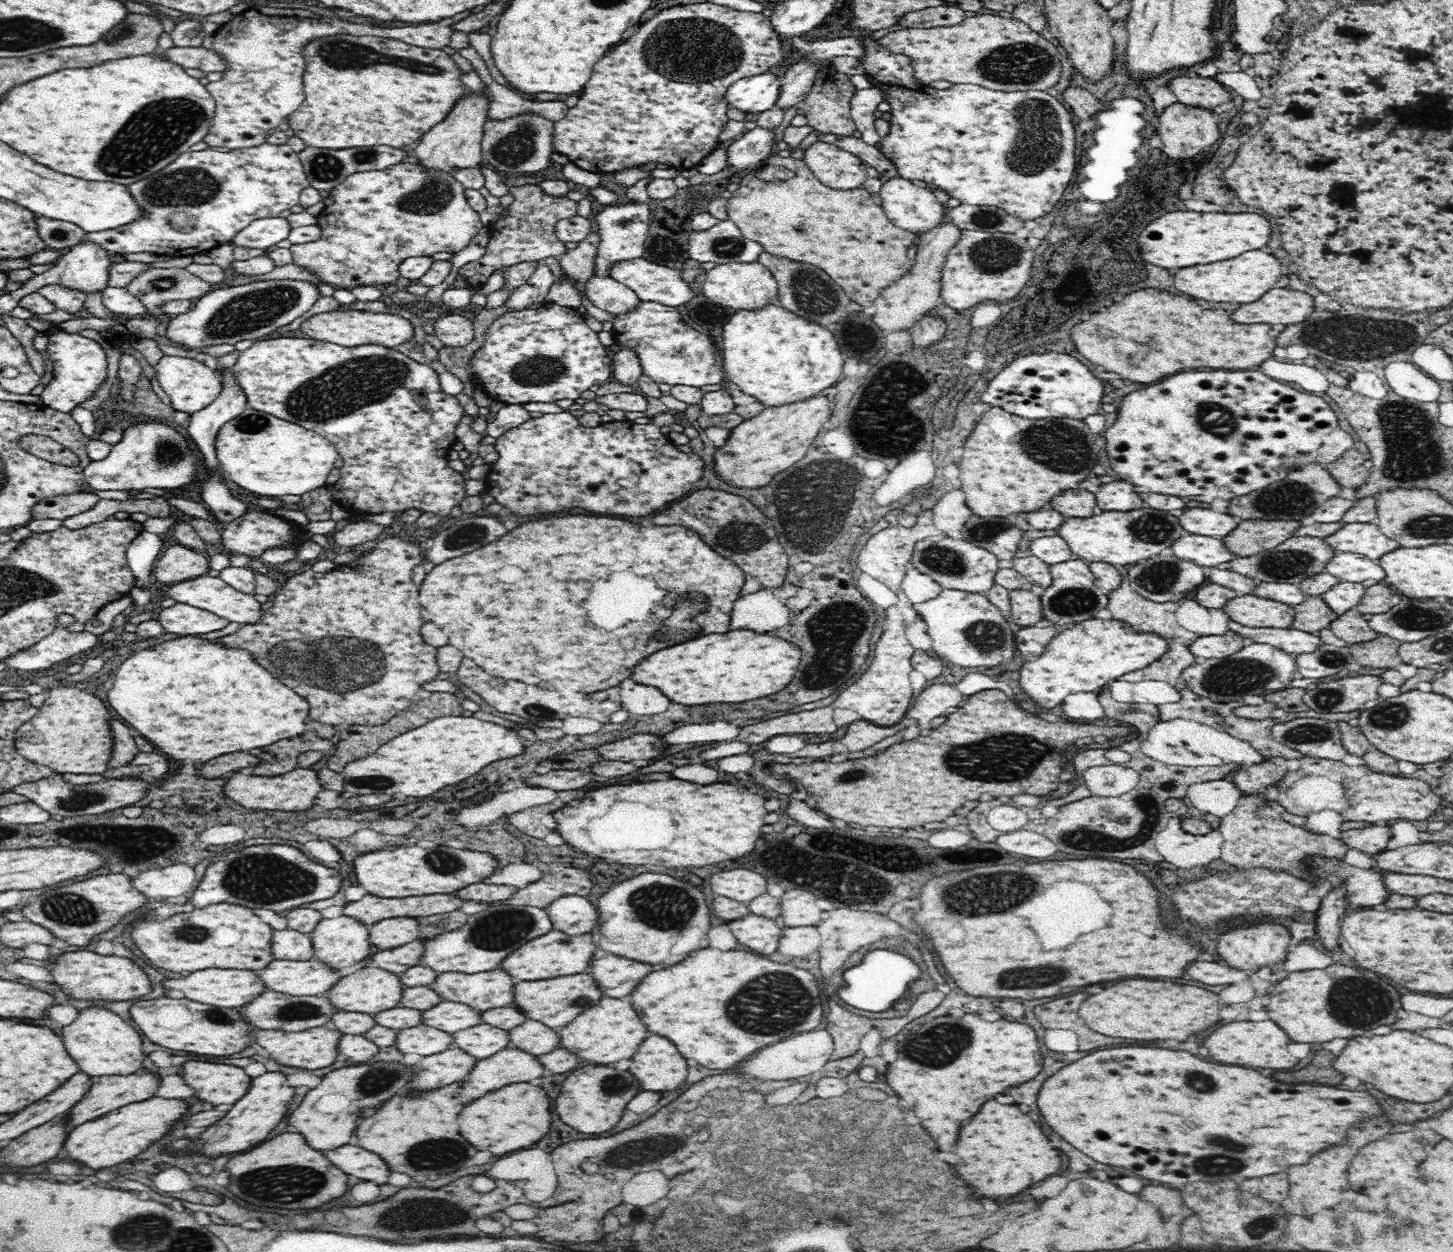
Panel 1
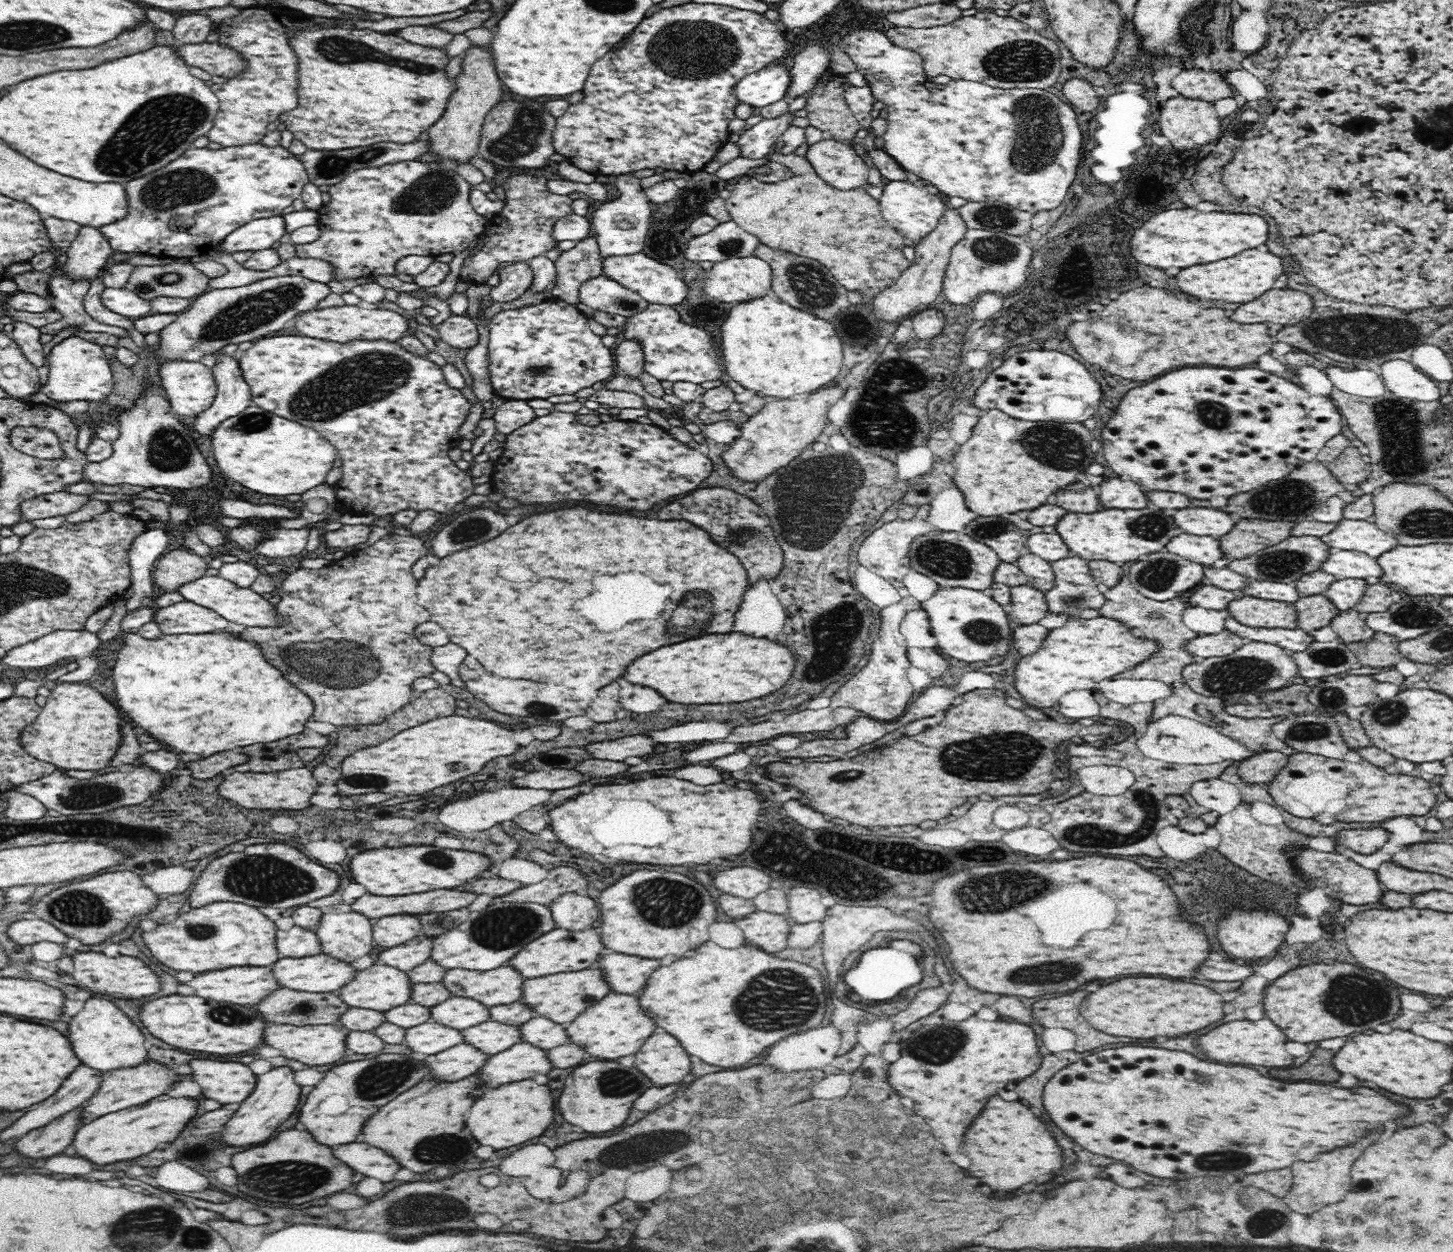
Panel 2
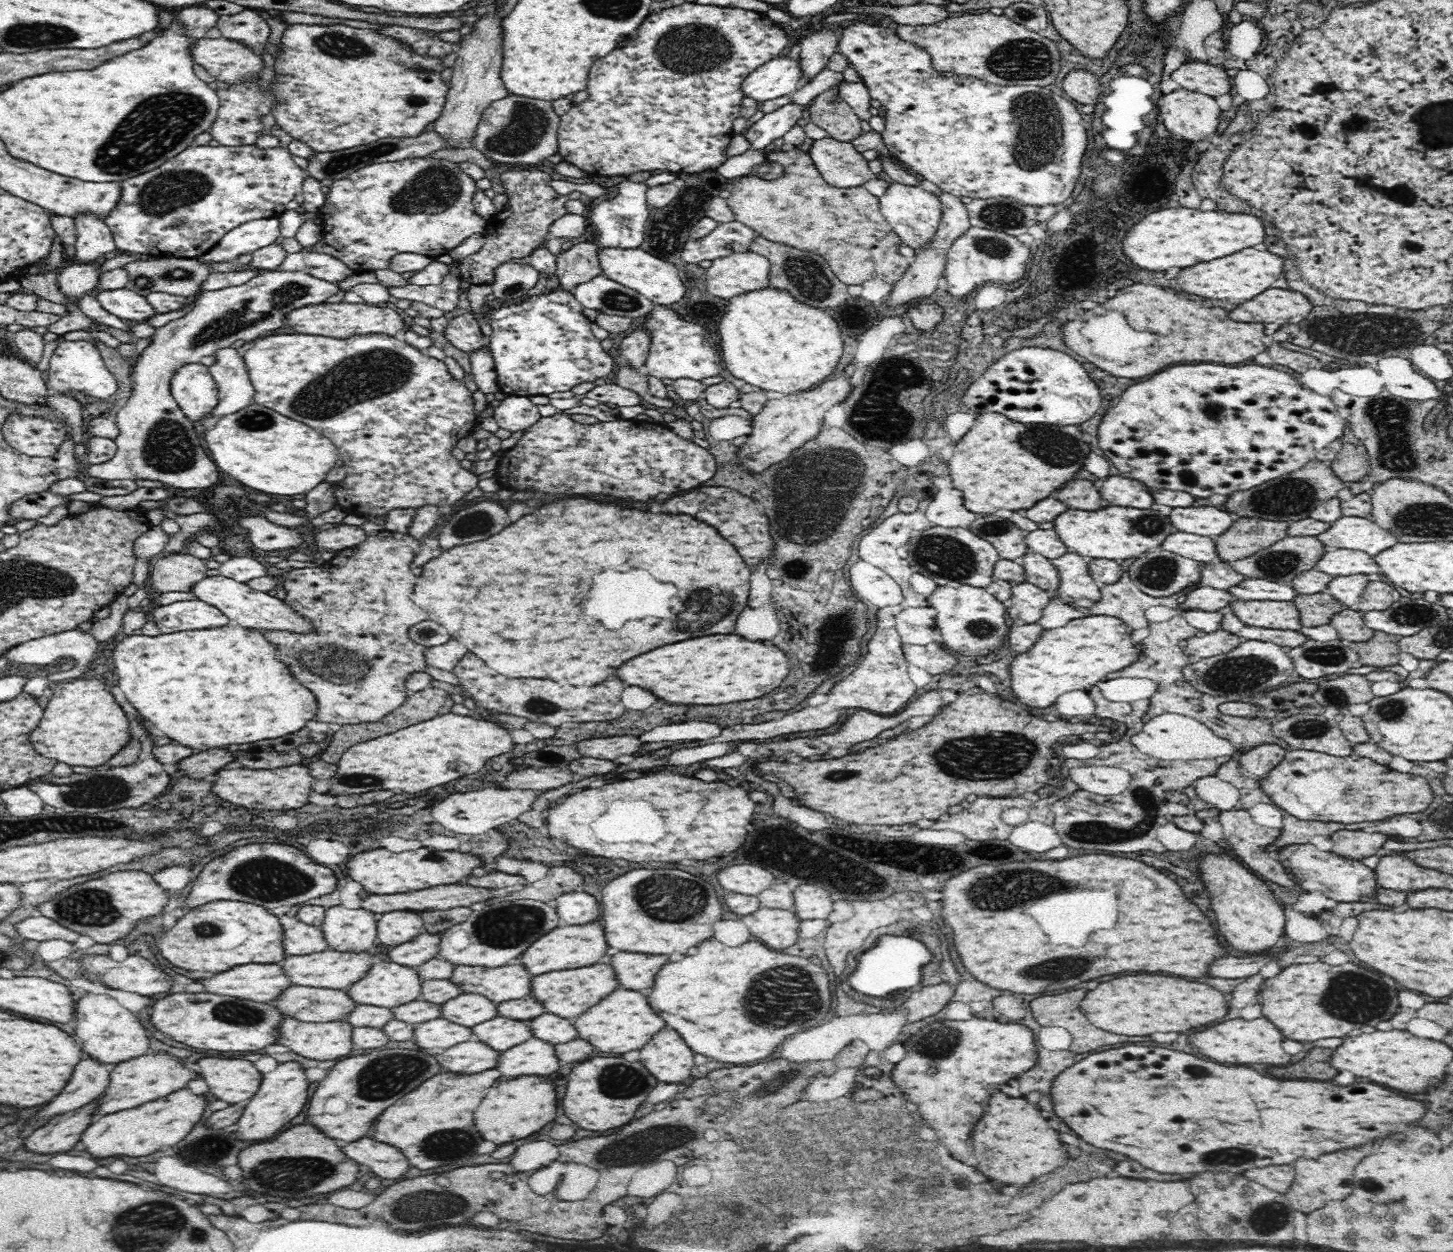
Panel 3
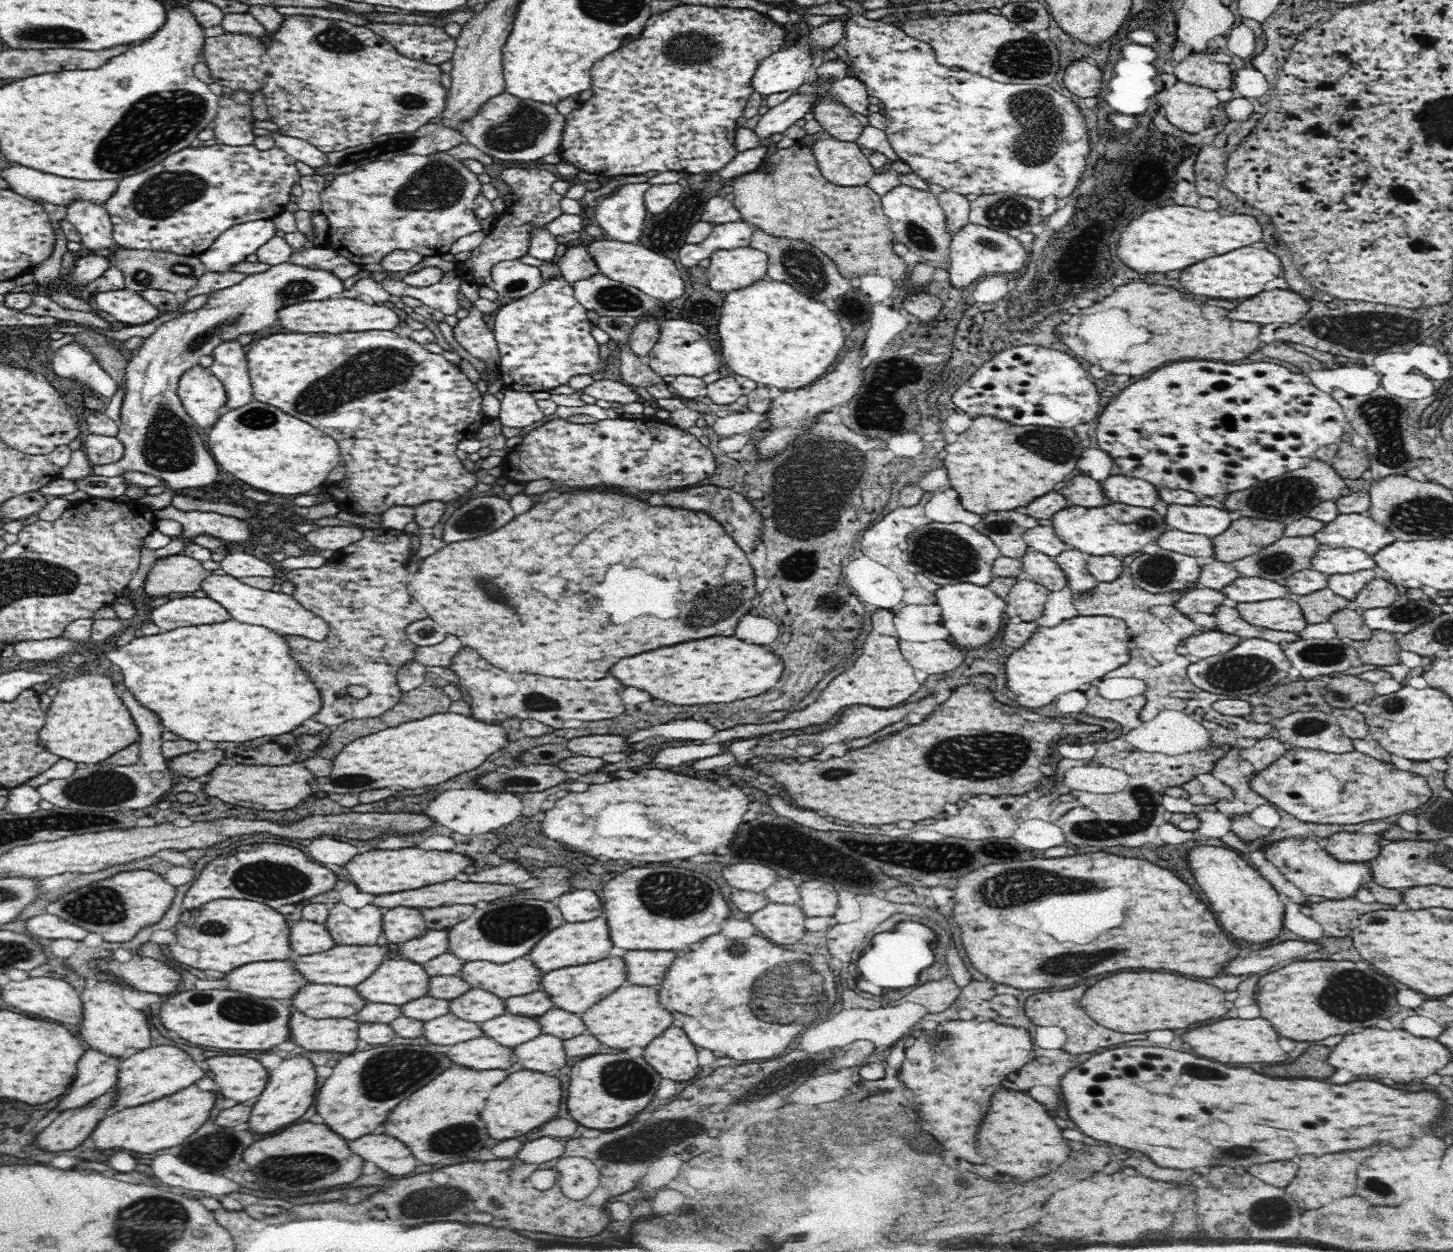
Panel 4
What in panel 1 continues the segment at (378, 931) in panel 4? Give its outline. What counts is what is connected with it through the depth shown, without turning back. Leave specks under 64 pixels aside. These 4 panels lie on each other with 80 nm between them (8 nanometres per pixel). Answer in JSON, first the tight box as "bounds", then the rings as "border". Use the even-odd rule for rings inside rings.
{"bounds":[310,915,370,969],"border":[[[341,915],[320,920],[310,933],[315,957],[336,969],[369,959],[370,942],[366,924],[358,917]]]}

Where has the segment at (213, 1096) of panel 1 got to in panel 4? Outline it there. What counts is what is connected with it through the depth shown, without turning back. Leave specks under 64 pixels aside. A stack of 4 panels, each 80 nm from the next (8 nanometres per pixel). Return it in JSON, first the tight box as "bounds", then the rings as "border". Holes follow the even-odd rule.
{"bounds":[206,1056,268,1100],"border":[[[214,1056],[206,1064],[214,1082],[220,1086],[218,1092],[228,1100],[252,1100],[262,1094],[268,1082],[264,1066],[248,1056]]]}

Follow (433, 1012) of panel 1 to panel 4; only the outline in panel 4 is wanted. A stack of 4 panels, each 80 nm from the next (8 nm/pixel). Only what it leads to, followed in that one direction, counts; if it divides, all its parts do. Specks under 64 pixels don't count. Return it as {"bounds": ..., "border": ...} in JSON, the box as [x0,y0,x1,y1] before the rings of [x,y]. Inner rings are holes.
{"bounds":[449,988,506,1024],"border":[[[471,988],[449,1004],[450,1014],[480,1024],[506,1013],[506,999],[484,988]]]}

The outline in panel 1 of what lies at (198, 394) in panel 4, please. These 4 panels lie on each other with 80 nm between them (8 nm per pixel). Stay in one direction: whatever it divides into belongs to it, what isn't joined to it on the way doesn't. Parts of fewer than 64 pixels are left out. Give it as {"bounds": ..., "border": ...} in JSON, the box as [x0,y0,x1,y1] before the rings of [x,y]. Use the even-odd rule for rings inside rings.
{"bounds":[155,355,221,413],"border":[[[164,355],[155,364],[155,374],[162,390],[170,397],[170,406],[180,412],[197,413],[216,399],[221,392],[219,376],[214,370],[192,357]]]}

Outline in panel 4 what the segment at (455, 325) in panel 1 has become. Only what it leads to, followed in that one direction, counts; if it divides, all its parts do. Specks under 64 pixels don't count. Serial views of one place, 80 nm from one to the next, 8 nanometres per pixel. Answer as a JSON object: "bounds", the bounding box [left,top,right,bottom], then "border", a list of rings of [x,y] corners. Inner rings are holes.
{"bounds":[452,306,500,373],"border":[[[475,306],[470,307],[468,316],[458,321],[452,332],[456,342],[472,356],[485,362],[487,367],[498,373],[500,355],[489,319]]]}

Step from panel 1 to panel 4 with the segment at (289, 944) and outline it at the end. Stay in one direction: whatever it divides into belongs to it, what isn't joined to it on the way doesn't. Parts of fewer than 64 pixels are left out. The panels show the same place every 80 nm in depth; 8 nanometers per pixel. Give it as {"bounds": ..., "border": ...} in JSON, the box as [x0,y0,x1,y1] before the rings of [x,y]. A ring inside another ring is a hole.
{"bounds":[290,921,336,956],"border":[[[298,921],[290,928],[291,950],[293,956],[305,956],[327,952],[336,946],[335,940],[325,924],[316,922]]]}

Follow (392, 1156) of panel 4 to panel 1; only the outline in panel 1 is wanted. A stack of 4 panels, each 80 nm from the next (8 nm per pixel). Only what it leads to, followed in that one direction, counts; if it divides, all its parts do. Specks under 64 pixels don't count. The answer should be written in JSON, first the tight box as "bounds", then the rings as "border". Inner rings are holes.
{"bounds":[328,1146,390,1184],"border":[[[342,1146],[332,1152],[328,1152],[332,1164],[335,1164],[342,1172],[352,1174],[360,1180],[371,1180],[376,1184],[386,1184],[390,1176],[390,1165],[384,1164],[386,1160],[380,1160],[371,1150],[364,1150],[360,1146]]]}

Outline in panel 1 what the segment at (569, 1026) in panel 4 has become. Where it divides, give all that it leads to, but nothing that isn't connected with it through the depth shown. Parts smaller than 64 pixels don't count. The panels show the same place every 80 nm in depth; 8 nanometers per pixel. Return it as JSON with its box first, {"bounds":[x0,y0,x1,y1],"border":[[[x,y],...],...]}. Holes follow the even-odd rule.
{"bounds":[507,1018,559,1057],"border":[[[527,1018],[520,1026],[510,1030],[510,1043],[507,1047],[519,1048],[538,1057],[548,1054],[559,1047],[558,1029]]]}

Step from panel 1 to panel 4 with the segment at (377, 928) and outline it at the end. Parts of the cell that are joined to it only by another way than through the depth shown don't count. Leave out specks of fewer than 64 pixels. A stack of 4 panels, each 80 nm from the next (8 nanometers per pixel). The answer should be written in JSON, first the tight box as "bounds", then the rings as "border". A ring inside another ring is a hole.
{"bounds":[382,906,426,947],"border":[[[396,906],[383,910],[382,941],[392,947],[412,940],[426,930],[424,917],[418,908]]]}

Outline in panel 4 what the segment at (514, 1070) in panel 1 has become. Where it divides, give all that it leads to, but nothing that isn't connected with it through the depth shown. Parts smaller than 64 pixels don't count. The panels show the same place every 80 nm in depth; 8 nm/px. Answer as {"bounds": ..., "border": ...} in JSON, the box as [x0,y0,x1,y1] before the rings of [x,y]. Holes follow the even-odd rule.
{"bounds":[513,1033,572,1072],"border":[[[540,1033],[536,1038],[513,1048],[513,1070],[535,1069],[538,1072],[560,1070],[572,1060],[564,1052],[561,1038]]]}

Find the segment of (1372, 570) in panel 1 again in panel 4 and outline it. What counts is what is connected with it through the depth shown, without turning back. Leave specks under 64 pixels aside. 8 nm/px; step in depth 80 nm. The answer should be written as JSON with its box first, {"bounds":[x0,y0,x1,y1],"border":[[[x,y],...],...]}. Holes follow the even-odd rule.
{"bounds":[1312,547,1376,573],"border":[[[1352,547],[1318,550],[1312,559],[1312,569],[1326,573],[1352,573],[1376,568],[1371,554]]]}

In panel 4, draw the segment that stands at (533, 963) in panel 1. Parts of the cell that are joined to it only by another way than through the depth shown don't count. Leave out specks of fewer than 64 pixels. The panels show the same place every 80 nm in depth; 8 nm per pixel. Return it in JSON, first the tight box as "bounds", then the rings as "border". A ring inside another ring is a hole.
{"bounds":[526,917,613,973],"border":[[[596,917],[584,922],[565,922],[562,926],[554,928],[552,932],[538,941],[526,957],[534,961],[542,973],[548,973],[559,968],[580,966],[580,964],[608,959],[613,947],[607,920],[605,917]]]}

